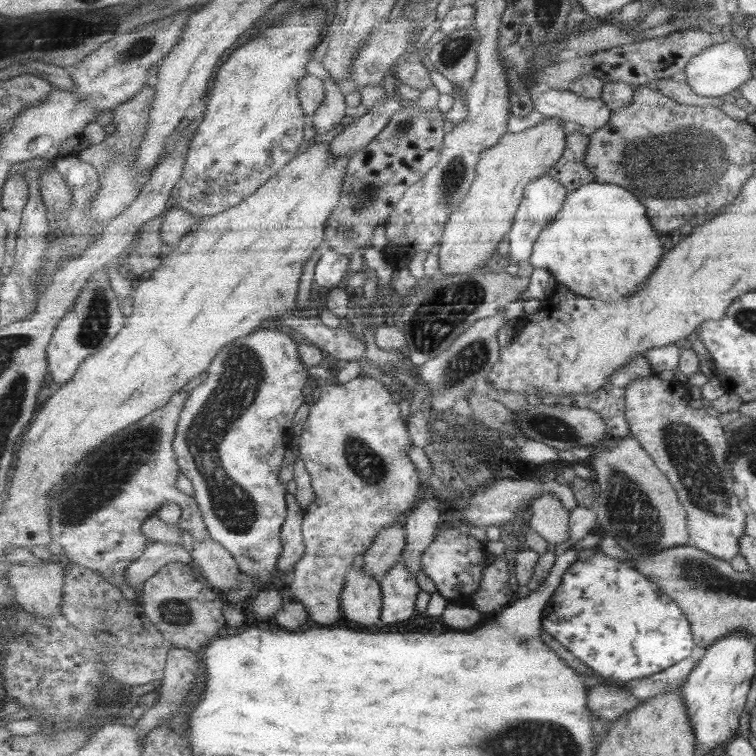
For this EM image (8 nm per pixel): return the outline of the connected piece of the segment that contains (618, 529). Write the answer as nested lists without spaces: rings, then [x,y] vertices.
[[[633,436],[612,438],[616,441],[616,446],[608,450],[605,445],[598,445],[596,452],[587,461],[594,472],[593,481],[600,486],[595,503],[598,530],[612,536],[618,546],[630,554],[656,554],[672,546],[688,544],[687,514],[677,494],[674,496],[674,488],[664,478],[665,474]]]

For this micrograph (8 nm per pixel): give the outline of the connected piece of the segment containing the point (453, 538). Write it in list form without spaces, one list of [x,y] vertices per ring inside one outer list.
[[[457,526],[441,528],[432,546],[424,553],[423,566],[446,599],[466,602],[480,588],[484,570],[484,544],[480,552],[480,541],[475,537],[462,534]]]

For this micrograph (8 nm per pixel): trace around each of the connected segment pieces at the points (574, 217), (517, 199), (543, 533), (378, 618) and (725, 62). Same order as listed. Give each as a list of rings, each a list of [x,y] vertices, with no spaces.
[[[592,182],[590,184],[582,185],[572,192],[568,191],[560,212],[558,212],[555,219],[552,222],[549,222],[547,226],[543,228],[543,231],[538,234],[538,239],[536,239],[536,243],[534,243],[529,261],[534,268],[546,268],[546,270],[554,276],[557,283],[562,283],[575,294],[585,296],[586,298],[611,302],[628,298],[635,290],[638,290],[650,274],[654,272],[654,269],[657,268],[664,252],[661,234],[650,224],[646,207],[642,206],[642,202],[640,202],[634,194],[630,194],[628,190],[624,190],[623,186]]]
[[[556,117],[546,118],[532,128],[518,134],[505,133],[498,143],[479,154],[476,164],[474,182],[470,185],[469,192],[462,199],[458,208],[454,211],[454,218],[451,218],[442,242],[440,252],[439,272],[444,270],[444,276],[470,274],[475,270],[481,270],[487,260],[497,252],[500,241],[510,232],[513,220],[521,203],[526,185],[540,176],[549,173],[554,164],[560,160],[566,144],[567,132],[563,127],[564,120]]]
[[[545,492],[531,502],[530,508],[532,508],[532,518],[527,523],[534,532],[537,532],[542,545],[550,543],[556,544],[561,549],[564,548],[569,542],[569,511],[563,507],[560,499]]]
[[[357,560],[349,573],[346,589],[342,593],[345,618],[358,623],[363,629],[383,628],[382,618],[385,598],[377,578],[363,568],[364,560]]]
[[[734,32],[731,33],[729,40],[706,47],[700,51],[700,54],[693,56],[685,66],[686,82],[699,95],[705,97],[724,96],[724,94],[739,90],[755,75],[754,68],[750,64],[751,60],[746,55],[747,46],[744,33]]]

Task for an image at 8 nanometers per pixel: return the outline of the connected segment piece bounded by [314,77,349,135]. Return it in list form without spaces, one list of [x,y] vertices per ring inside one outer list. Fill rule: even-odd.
[[[328,77],[325,82],[327,88],[327,97],[320,111],[314,116],[314,124],[318,135],[326,134],[334,128],[338,128],[338,124],[342,124],[342,120],[348,117],[348,104],[346,104],[346,95],[343,86],[338,84],[332,77]]]

